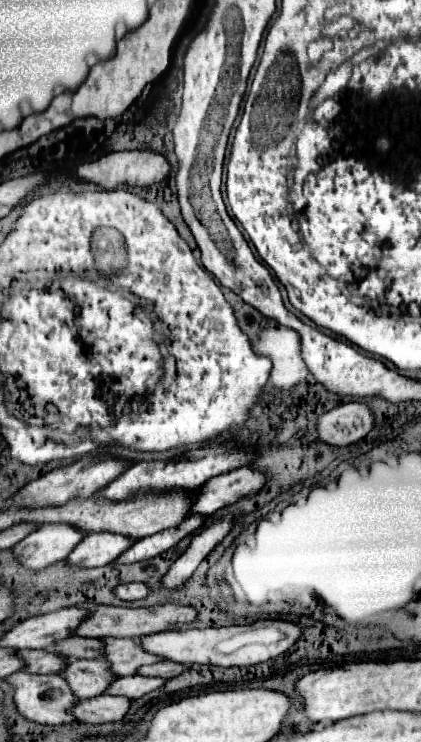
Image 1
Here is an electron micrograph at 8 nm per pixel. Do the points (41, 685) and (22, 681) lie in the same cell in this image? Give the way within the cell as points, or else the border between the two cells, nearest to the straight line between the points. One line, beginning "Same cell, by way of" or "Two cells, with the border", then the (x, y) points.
Same cell, by way of (32, 685)

